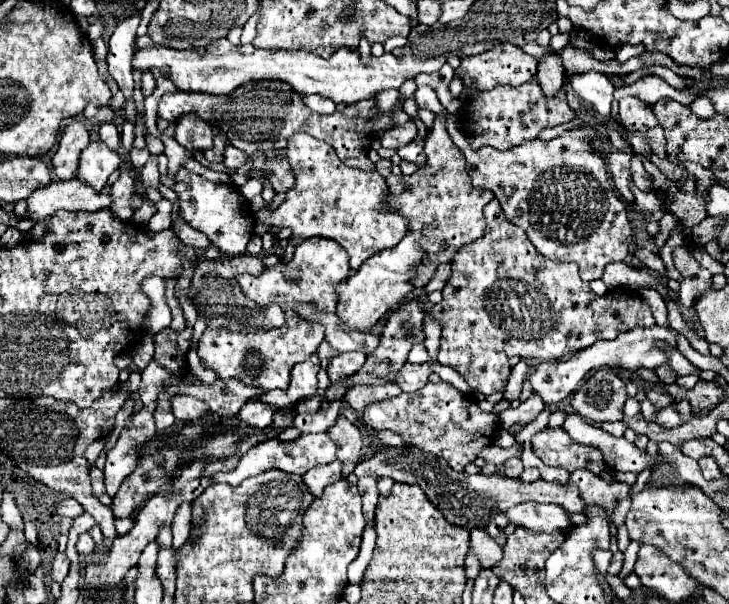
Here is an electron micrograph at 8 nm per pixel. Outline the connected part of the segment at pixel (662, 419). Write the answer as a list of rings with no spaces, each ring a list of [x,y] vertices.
[[[668,406],[668,408],[662,408],[658,410],[658,416],[656,416],[656,422],[664,428],[678,428],[682,426],[682,414],[674,408],[674,406]]]

